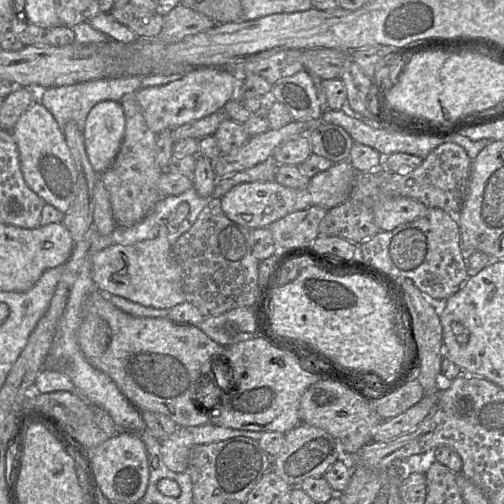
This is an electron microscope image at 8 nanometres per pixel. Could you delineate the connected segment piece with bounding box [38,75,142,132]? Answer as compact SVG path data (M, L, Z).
M122 75L116 77L96 79L74 85L48 88L38 95L38 101L53 115L61 131L65 124L73 121L83 132L87 116L91 109L102 101L115 101L120 103L125 94L136 93L141 88L140 76Z

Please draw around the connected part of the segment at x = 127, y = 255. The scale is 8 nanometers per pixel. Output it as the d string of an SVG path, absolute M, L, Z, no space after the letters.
M162 225L154 239L132 245L110 245L93 255L92 279L101 293L123 297L142 306L171 309L186 301L182 290L181 268L168 241L169 228Z

